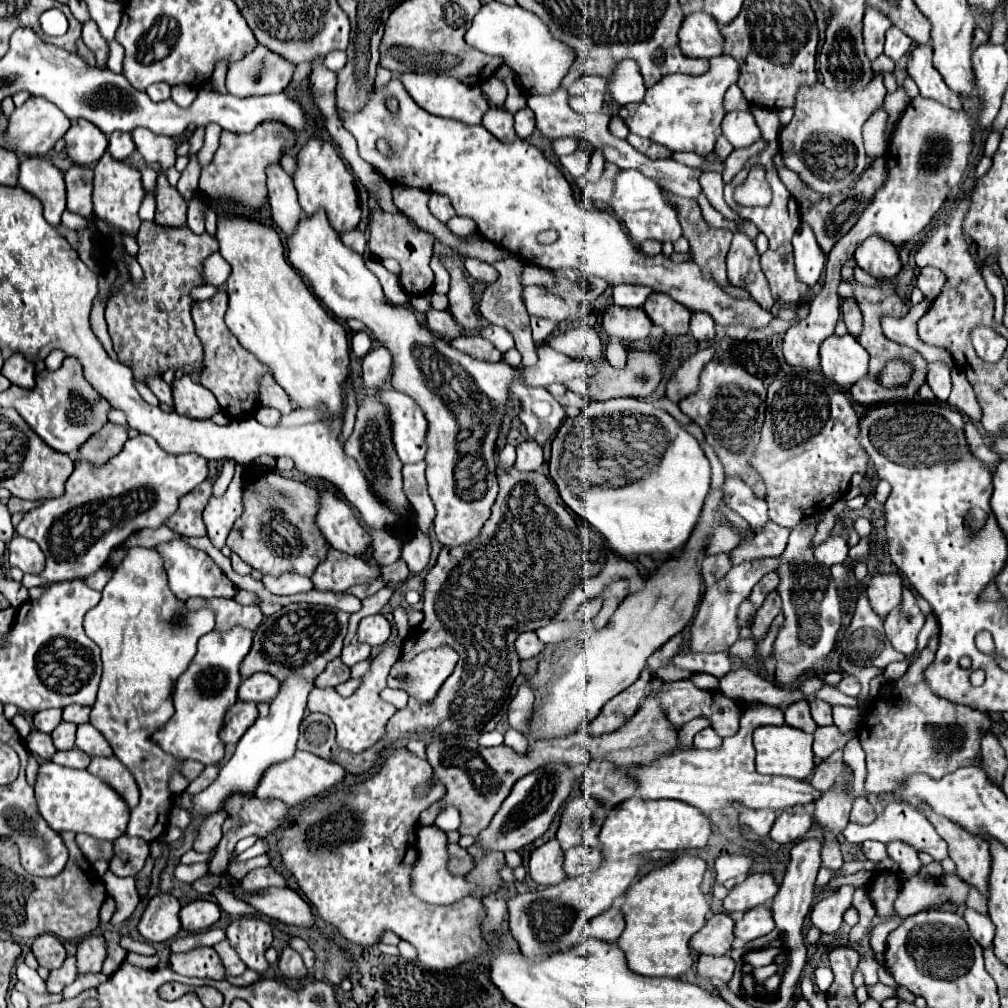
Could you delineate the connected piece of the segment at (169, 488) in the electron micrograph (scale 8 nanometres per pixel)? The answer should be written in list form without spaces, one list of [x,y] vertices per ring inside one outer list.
[[[138,434],[136,438],[130,438],[124,446],[124,450],[108,460],[104,466],[96,468],[88,462],[76,464],[72,476],[66,480],[64,496],[46,500],[42,506],[32,508],[24,514],[22,522],[18,524],[16,532],[24,538],[34,540],[42,552],[46,554],[46,568],[38,576],[24,576],[22,586],[44,586],[52,582],[64,582],[64,580],[84,580],[90,574],[94,574],[98,568],[104,566],[108,560],[112,548],[118,548],[132,532],[138,532],[142,528],[160,528],[168,522],[168,518],[176,512],[178,500],[188,494],[192,488],[196,488],[200,482],[204,482],[210,474],[208,460],[200,458],[198,454],[182,454],[174,456],[164,452],[156,440],[150,436]]]

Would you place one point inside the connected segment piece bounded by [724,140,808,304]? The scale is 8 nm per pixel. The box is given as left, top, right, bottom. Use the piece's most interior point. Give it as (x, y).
(781, 219)

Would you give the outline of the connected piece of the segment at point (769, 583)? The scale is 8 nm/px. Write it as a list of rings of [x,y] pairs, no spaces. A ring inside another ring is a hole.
[[[768,572],[768,574],[752,588],[750,602],[752,602],[756,608],[760,608],[762,602],[764,602],[764,598],[776,588],[776,582],[778,582],[778,574],[776,574],[776,572]]]

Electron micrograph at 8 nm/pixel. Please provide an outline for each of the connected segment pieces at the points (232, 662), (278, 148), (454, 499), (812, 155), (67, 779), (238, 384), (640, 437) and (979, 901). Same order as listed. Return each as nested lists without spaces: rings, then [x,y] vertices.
[[[236,626],[228,632],[208,632],[198,642],[198,652],[188,670],[176,680],[174,686],[174,716],[152,736],[156,744],[178,762],[196,760],[204,766],[220,764],[224,758],[224,744],[218,738],[226,710],[238,700],[240,664],[252,646],[252,632]]]
[[[262,122],[254,132],[232,134],[222,130],[220,146],[208,166],[202,168],[198,188],[212,200],[232,200],[240,206],[260,210],[268,198],[266,192],[266,166],[278,164],[282,154],[294,148],[296,134],[282,122]]]
[[[318,210],[314,216],[304,216],[296,228],[296,232],[288,238],[288,258],[290,264],[300,270],[302,276],[308,278],[314,294],[320,302],[340,320],[360,320],[372,332],[372,336],[392,354],[392,378],[390,384],[394,390],[410,396],[428,418],[428,454],[426,454],[426,478],[428,492],[436,506],[434,530],[436,538],[442,546],[460,546],[476,538],[490,518],[490,508],[498,494],[496,480],[496,440],[498,426],[502,426],[506,414],[506,400],[510,394],[510,386],[514,382],[524,382],[526,386],[548,386],[552,382],[566,382],[578,374],[592,376],[592,368],[588,364],[574,364],[572,358],[552,350],[548,344],[538,346],[538,362],[536,366],[512,368],[504,362],[482,362],[474,360],[468,354],[452,348],[452,344],[436,334],[432,334],[426,326],[420,326],[414,312],[402,306],[394,306],[386,302],[382,286],[378,278],[364,266],[364,258],[354,250],[346,248],[336,234],[336,230],[328,224],[324,210]]]
[[[874,74],[872,82],[864,90],[828,90],[824,84],[800,86],[794,102],[794,118],[778,134],[780,152],[786,168],[798,172],[798,176],[816,192],[830,196],[834,192],[848,190],[866,170],[866,150],[862,140],[864,122],[882,108],[886,88],[882,74]]]
[[[44,762],[38,768],[34,792],[38,812],[54,832],[84,832],[110,842],[126,832],[126,824],[130,820],[130,810],[126,802],[88,770],[62,768],[54,762]]]
[[[220,290],[214,298],[196,302],[192,306],[192,320],[196,326],[196,336],[204,344],[204,372],[200,374],[200,382],[216,396],[220,408],[232,418],[252,418],[258,410],[258,378],[268,370],[254,354],[250,354],[238,338],[224,324],[224,314],[228,310],[228,294]]]
[[[612,398],[606,402],[590,402],[580,416],[564,420],[554,442],[552,442],[552,458],[550,458],[550,476],[560,492],[560,498],[584,520],[588,520],[598,532],[602,532],[606,536],[606,540],[610,542],[612,550],[624,558],[630,556],[638,556],[638,554],[670,554],[676,548],[680,548],[682,544],[688,542],[688,536],[692,532],[692,528],[696,526],[696,520],[700,516],[704,498],[708,494],[710,488],[710,462],[704,456],[704,450],[700,448],[700,444],[696,442],[696,438],[692,434],[688,434],[684,430],[684,426],[680,426],[668,412],[654,408],[650,402],[644,400],[636,400],[636,398]]]
[[[970,890],[970,896],[966,900],[966,906],[980,912],[980,914],[988,914],[988,904],[986,904],[986,898],[980,896],[980,892],[976,890]]]

